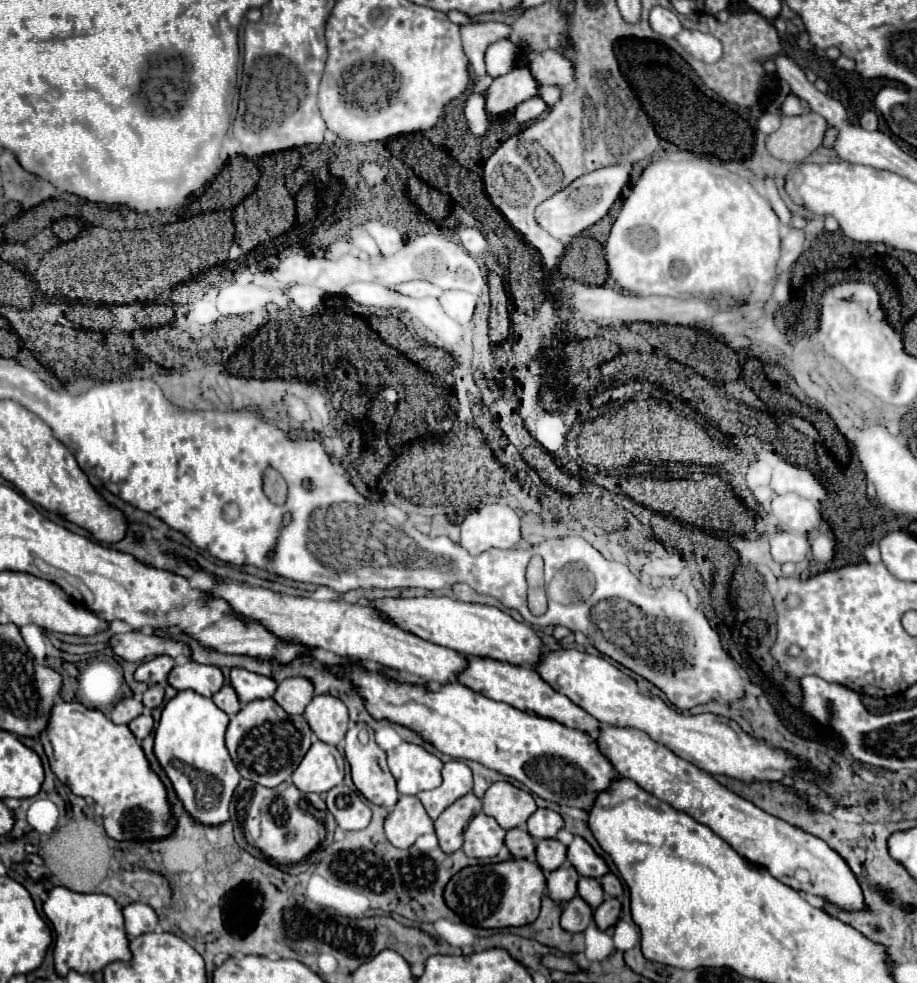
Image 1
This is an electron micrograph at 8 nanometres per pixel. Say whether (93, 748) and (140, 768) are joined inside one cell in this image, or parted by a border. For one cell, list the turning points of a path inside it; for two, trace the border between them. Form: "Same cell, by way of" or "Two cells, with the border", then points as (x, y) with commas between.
Same cell, by way of (111, 764)

